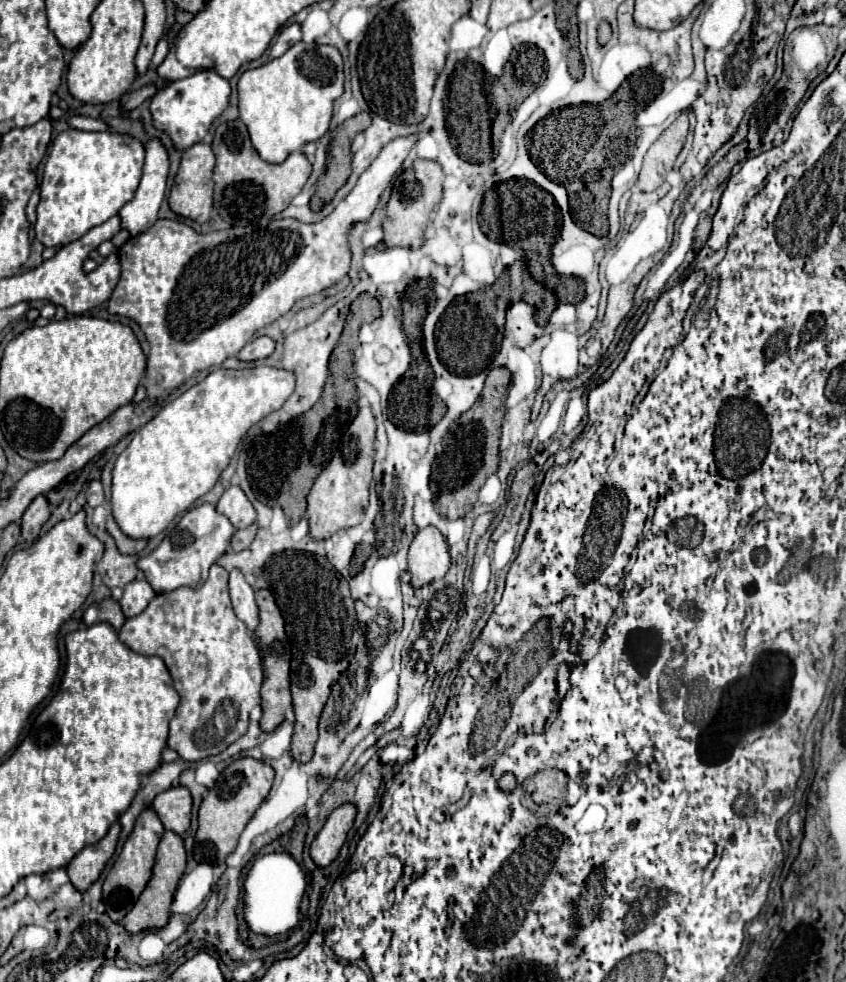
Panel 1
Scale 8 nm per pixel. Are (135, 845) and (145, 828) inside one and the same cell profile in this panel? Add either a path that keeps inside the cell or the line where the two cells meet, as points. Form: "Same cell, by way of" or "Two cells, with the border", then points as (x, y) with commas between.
Same cell, by way of (139, 836)

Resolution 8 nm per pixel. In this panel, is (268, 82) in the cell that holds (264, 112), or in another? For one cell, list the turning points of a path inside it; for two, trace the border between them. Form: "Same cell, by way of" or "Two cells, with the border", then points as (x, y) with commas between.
Same cell, by way of (274, 99)

